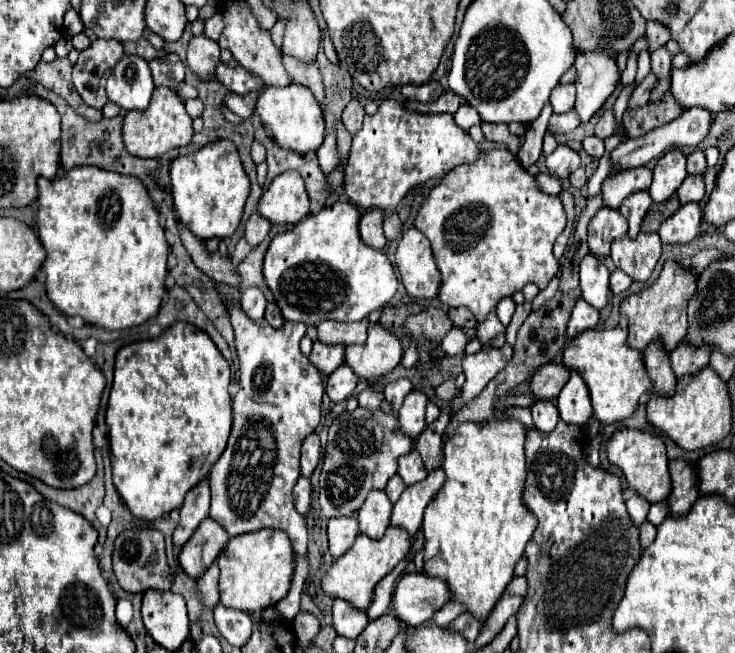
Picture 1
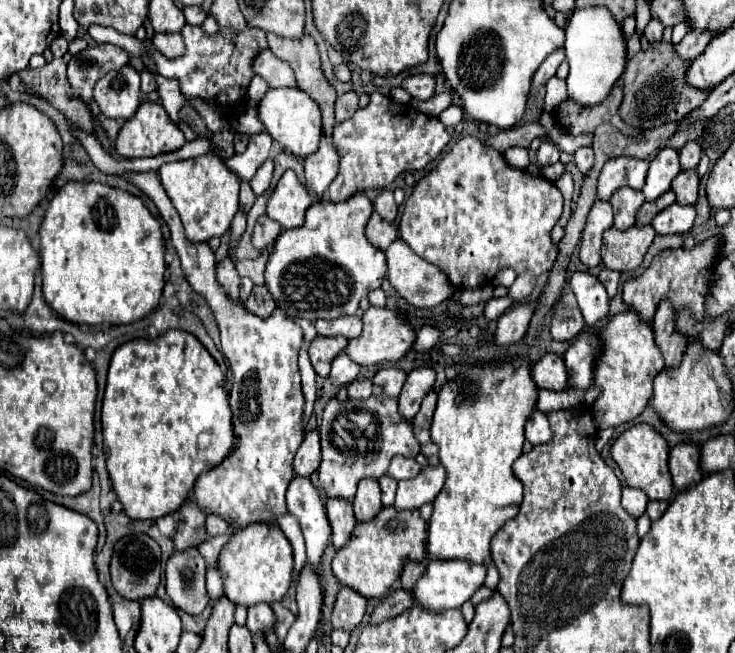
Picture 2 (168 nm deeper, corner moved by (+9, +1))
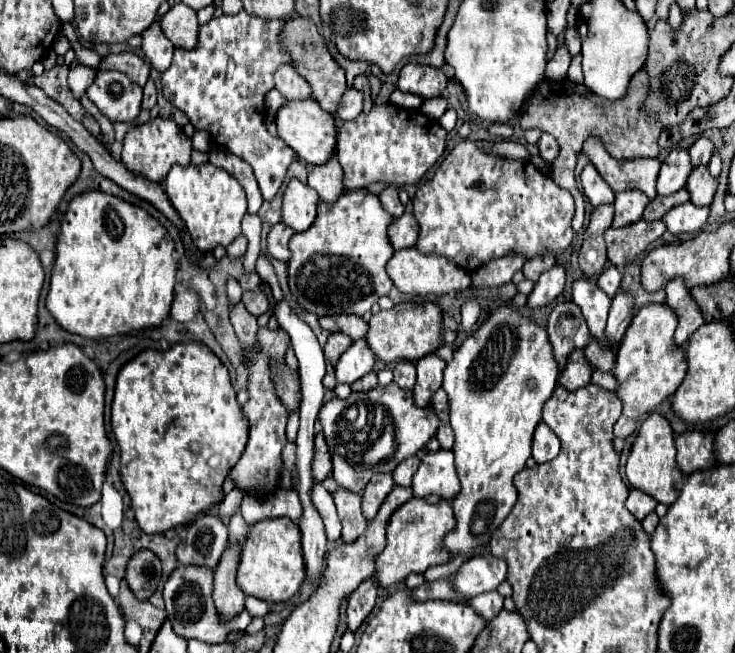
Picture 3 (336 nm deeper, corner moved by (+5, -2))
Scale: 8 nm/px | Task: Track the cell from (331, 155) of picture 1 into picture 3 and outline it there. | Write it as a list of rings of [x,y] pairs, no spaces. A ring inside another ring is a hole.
[[[336,155],[322,165],[312,165],[308,171],[308,185],[316,189],[322,201],[336,201],[342,195],[342,167]]]

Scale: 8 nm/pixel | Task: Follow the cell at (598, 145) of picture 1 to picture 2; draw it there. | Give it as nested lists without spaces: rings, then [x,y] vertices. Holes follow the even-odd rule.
[[[580,148],[574,154],[574,162],[576,162],[578,170],[586,176],[592,170],[592,166],[594,166],[594,152],[592,152],[592,148]]]

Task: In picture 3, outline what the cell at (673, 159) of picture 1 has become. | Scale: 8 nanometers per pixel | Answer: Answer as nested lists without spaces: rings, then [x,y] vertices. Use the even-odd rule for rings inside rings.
[[[670,151],[658,173],[658,183],[656,183],[658,197],[666,197],[682,189],[686,185],[690,171],[692,171],[692,163],[688,151]]]

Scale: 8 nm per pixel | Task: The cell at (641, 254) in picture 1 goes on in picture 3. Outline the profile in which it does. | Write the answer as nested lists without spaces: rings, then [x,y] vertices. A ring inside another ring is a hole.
[[[644,219],[628,227],[612,231],[612,245],[608,247],[608,261],[614,267],[624,269],[640,253],[644,253],[644,249],[652,241],[662,237],[664,231],[666,231],[666,225],[662,221],[644,221]]]

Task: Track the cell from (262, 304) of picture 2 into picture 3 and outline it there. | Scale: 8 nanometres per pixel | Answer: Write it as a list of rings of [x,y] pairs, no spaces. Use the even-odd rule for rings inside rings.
[[[258,289],[256,293],[244,293],[244,295],[242,295],[242,301],[244,301],[246,309],[248,309],[254,317],[264,315],[264,313],[268,311],[268,299],[266,299],[266,295],[264,295],[260,289]]]

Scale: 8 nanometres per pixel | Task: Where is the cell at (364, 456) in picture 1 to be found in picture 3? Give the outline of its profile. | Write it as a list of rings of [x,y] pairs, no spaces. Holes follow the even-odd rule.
[[[390,383],[386,387],[376,387],[368,393],[350,393],[348,399],[330,399],[320,409],[320,421],[324,427],[324,437],[330,447],[332,457],[332,479],[338,487],[344,487],[354,493],[362,493],[366,483],[374,473],[392,473],[394,467],[410,457],[416,455],[428,439],[436,433],[438,417],[432,411],[432,407],[416,407],[412,401],[412,391],[400,389],[396,383]],[[350,407],[358,409],[358,417],[354,421],[346,419],[346,413]],[[386,425],[392,425],[394,431],[394,453],[378,463],[364,463],[364,453],[370,451],[370,447],[380,439]]]

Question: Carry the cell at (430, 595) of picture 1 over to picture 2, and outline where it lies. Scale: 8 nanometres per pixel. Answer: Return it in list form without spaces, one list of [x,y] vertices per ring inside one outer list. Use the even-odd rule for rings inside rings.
[[[432,560],[424,576],[416,582],[412,594],[416,604],[422,604],[432,612],[440,612],[444,608],[460,608],[480,586],[484,586],[484,578],[486,564],[470,564],[466,560]]]

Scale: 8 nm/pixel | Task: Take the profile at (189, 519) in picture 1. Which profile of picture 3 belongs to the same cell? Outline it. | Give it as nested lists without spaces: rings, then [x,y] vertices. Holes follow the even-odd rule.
[[[200,515],[186,527],[186,535],[176,549],[182,565],[206,565],[214,569],[226,549],[228,531],[216,515]]]

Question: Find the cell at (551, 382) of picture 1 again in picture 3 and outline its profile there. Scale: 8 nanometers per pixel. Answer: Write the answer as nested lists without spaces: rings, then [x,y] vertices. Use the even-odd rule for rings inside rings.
[[[578,349],[572,355],[568,355],[566,367],[560,369],[558,385],[566,387],[566,391],[576,391],[590,383],[590,375],[592,375],[592,367],[586,363],[584,351]]]

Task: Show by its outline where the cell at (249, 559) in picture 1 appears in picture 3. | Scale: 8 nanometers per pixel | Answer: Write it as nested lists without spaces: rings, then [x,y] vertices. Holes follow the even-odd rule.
[[[288,517],[266,519],[250,527],[242,545],[236,583],[244,595],[262,599],[266,603],[288,601],[304,581],[304,561],[300,551],[300,531]]]

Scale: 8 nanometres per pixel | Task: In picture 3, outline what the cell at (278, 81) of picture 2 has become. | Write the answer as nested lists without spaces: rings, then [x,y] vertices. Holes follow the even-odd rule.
[[[282,65],[278,67],[278,71],[274,73],[274,85],[276,89],[284,95],[284,99],[292,101],[292,99],[308,99],[312,97],[312,89],[306,83],[306,79],[302,79],[296,69],[292,65]]]

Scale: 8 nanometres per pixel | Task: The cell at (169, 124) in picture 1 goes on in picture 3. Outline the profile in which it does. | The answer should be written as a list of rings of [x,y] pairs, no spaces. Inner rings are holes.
[[[154,117],[144,125],[132,125],[130,131],[124,137],[124,149],[122,149],[122,163],[130,167],[132,173],[144,175],[152,181],[162,181],[170,167],[174,163],[188,165],[190,163],[190,153],[192,153],[192,141],[184,131],[172,121],[164,117]]]

